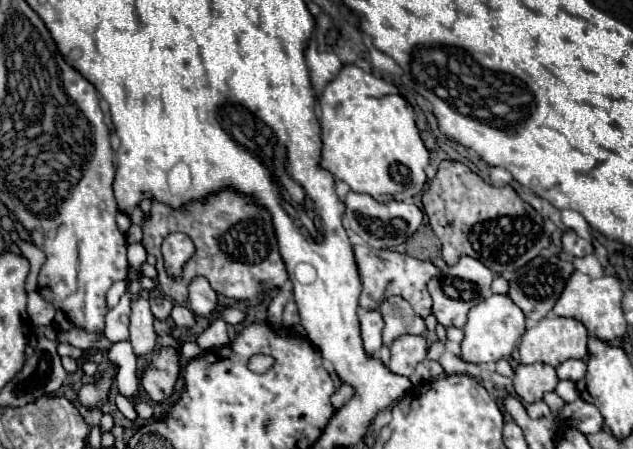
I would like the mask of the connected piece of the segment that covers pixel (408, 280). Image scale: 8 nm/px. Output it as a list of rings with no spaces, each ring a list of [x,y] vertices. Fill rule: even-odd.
[[[355,245],[353,251],[355,251],[355,259],[363,283],[361,301],[359,301],[361,307],[377,309],[383,303],[383,299],[391,295],[399,295],[407,303],[411,303],[411,307],[417,311],[417,315],[421,315],[421,319],[431,315],[431,297],[427,293],[427,283],[429,279],[439,275],[439,269],[433,263],[417,261],[409,255],[401,255],[395,251],[373,251],[367,245]]]

